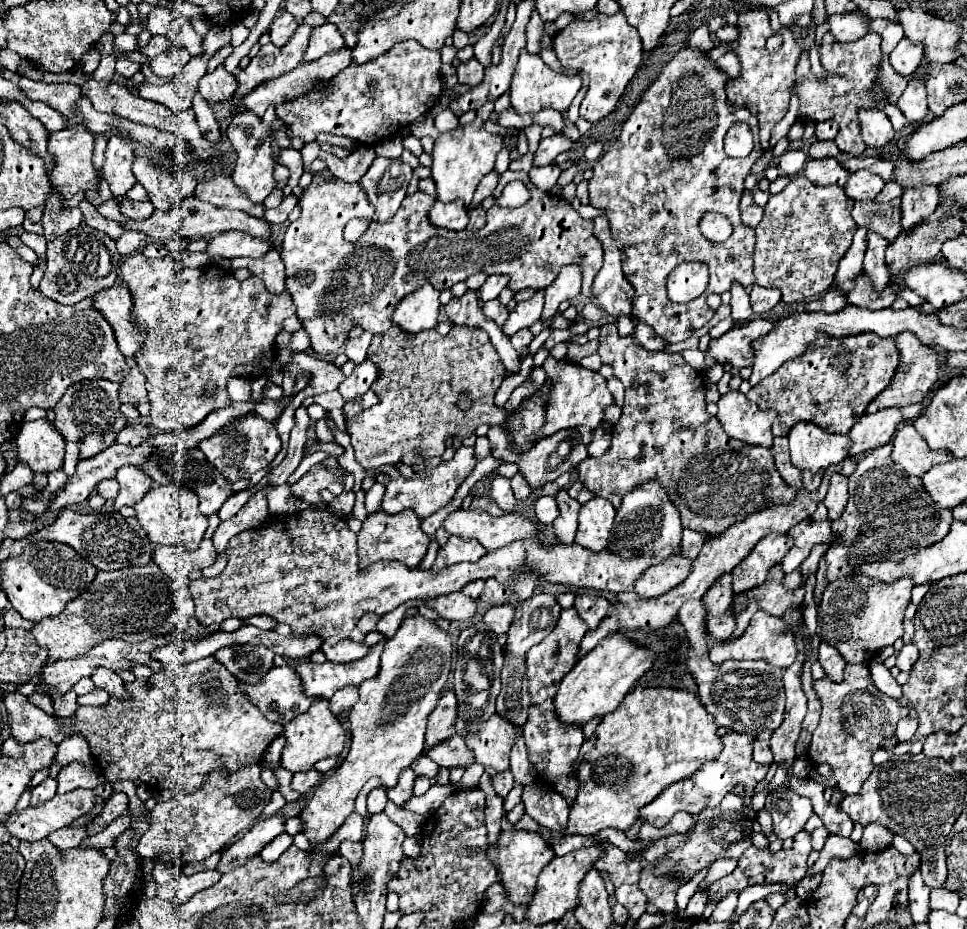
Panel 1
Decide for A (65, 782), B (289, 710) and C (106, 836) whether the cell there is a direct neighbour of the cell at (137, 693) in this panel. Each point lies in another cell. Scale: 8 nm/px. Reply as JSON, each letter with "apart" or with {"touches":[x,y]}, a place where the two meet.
{"A":{"touches":[102,772]},"B":{"touches":[258,707]},"C":"apart"}

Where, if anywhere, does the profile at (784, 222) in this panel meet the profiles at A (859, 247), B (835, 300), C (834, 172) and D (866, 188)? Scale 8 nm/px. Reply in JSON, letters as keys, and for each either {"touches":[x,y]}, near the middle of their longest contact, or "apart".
{"A":{"touches":[844,253]},"B":{"touches":[818,295]},"C":{"touches":[819,184]},"D":{"touches":[846,195]}}

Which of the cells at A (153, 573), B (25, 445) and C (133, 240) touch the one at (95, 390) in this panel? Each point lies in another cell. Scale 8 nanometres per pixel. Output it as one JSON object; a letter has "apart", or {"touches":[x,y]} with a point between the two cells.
{"A":"apart","B":{"touches":[59,432]},"C":"apart"}

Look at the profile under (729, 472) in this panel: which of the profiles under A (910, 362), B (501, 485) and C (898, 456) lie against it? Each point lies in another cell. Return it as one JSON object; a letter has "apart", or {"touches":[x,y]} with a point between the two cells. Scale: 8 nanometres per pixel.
{"A":"apart","B":"apart","C":"apart"}

